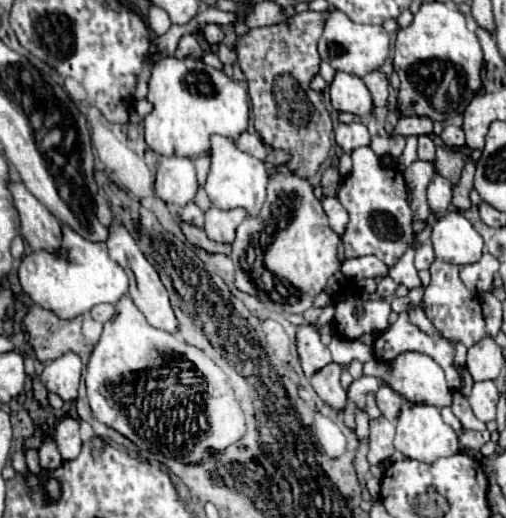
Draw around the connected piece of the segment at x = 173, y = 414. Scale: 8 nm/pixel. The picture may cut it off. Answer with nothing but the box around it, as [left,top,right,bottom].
[85,296,245,464]

